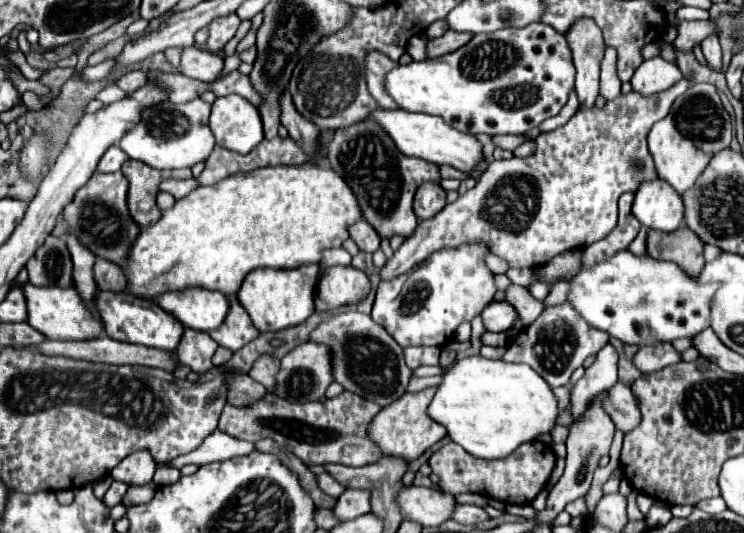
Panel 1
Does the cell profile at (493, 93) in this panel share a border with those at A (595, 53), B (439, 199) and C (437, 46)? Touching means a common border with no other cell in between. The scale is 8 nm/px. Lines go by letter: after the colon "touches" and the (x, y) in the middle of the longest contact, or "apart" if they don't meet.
A: touches (572, 61)
B: apart
C: touches (452, 51)

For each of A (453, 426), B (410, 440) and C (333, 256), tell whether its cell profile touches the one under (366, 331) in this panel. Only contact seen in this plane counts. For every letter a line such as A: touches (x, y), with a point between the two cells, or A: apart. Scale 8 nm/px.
A: apart
B: touches (395, 400)
C: apart

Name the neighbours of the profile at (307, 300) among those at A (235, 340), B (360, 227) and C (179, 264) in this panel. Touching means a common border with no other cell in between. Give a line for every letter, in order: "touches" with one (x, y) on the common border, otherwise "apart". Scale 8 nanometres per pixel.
A: touches (247, 313)
B: apart
C: touches (274, 268)

